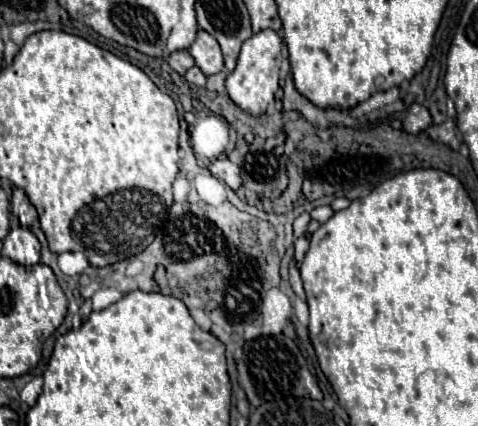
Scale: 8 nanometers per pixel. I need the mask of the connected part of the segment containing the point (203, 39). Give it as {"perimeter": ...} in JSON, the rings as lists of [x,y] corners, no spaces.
{"perimeter":[[[198,30],[196,40],[188,48],[188,52],[192,54],[196,66],[206,76],[212,76],[212,74],[218,74],[218,72],[224,70],[224,58],[222,58],[220,46],[206,30]]]}

